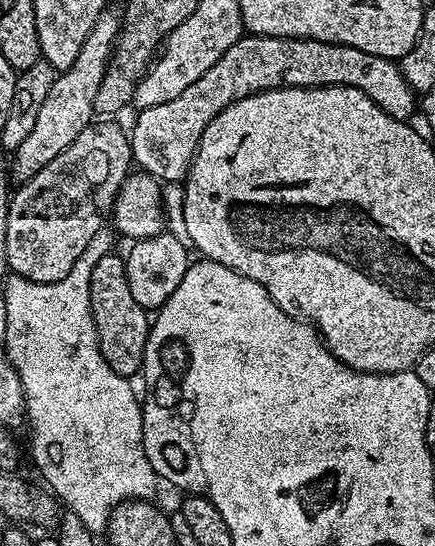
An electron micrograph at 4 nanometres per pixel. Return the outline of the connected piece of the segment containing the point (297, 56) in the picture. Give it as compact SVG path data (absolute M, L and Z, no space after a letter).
M249 34L243 36L195 84L190 84L186 90L175 100L170 100L168 104L155 104L155 108L143 108L137 110L135 116L137 119L133 122L133 130L129 134L129 143L133 153L133 161L138 171L150 174L152 178L160 180L165 184L177 184L189 177L189 167L193 164L193 157L199 148L199 140L211 120L219 116L235 100L243 100L247 96L259 93L260 90L278 90L288 86L298 86L307 88L308 86L350 86L359 88L387 116L395 116L402 120L412 119L413 109L418 109L418 95L407 84L403 76L400 65L394 59L384 58L383 56L371 56L371 52L359 52L359 48L351 48L343 44L331 44L323 40L311 40L310 38L276 38L275 36L259 36L258 34Z

